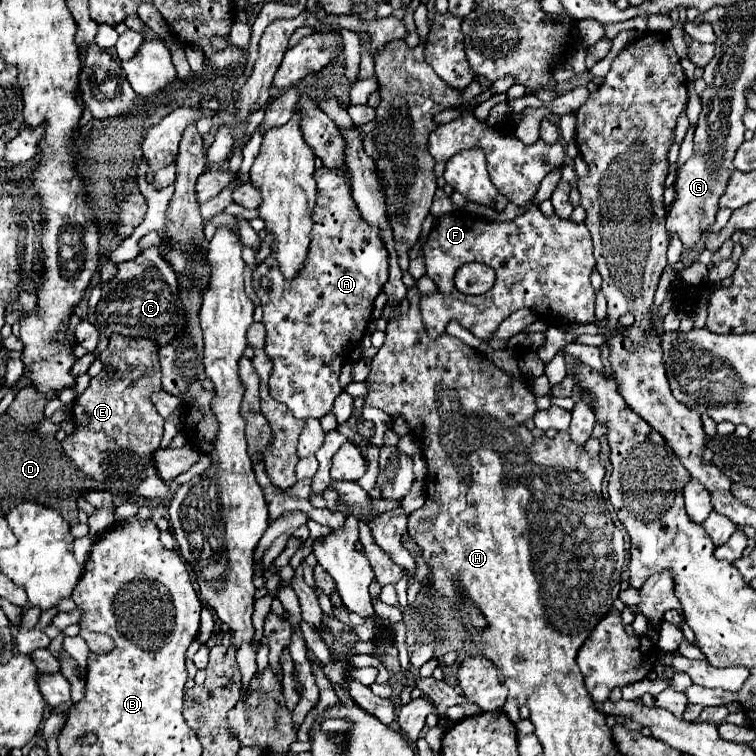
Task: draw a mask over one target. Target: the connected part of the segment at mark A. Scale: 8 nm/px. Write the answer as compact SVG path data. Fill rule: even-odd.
M346 166L338 168L320 168L316 170L318 182L318 200L312 214L312 242L306 266L300 276L294 280L282 278L278 270L278 262L268 256L254 272L252 288L260 298L260 306L264 310L264 326L266 326L266 354L270 356L274 370L270 376L270 396L288 406L288 410L296 418L322 418L332 410L334 398L342 392L338 384L340 368L350 358L350 354L360 346L366 336L368 322L372 318L374 300L382 292L388 280L388 250L378 234L378 226L362 222L362 214L352 198L352 190L346 178ZM268 276L272 280L270 290L260 288L260 278Z

